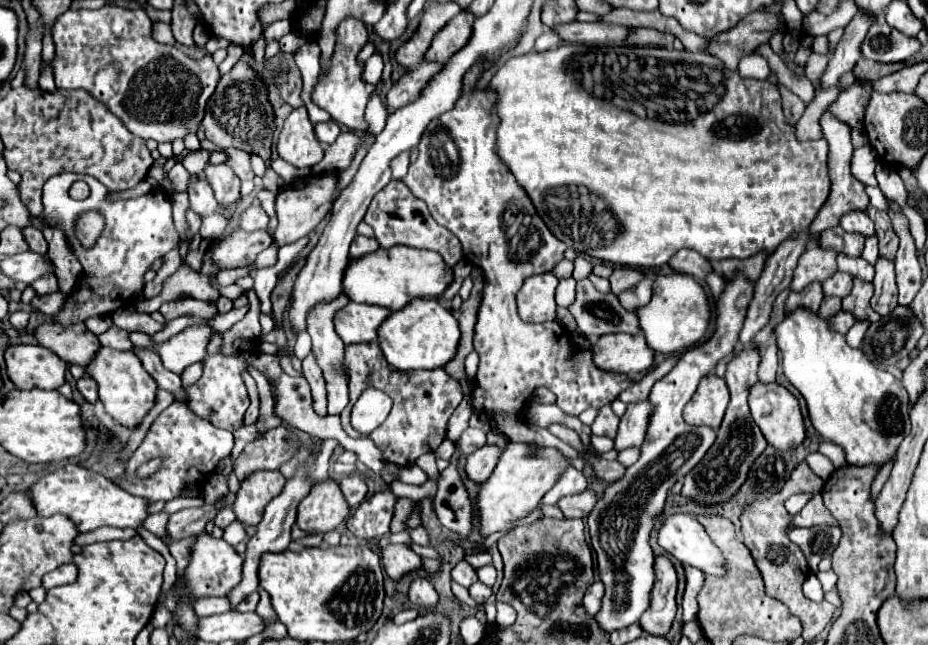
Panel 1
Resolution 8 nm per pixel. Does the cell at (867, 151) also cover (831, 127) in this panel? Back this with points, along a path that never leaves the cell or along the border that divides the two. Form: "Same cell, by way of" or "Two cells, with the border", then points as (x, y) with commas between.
Two cells, with the border (855, 149), (853, 150), (851, 160), (851, 172), (865, 186)

